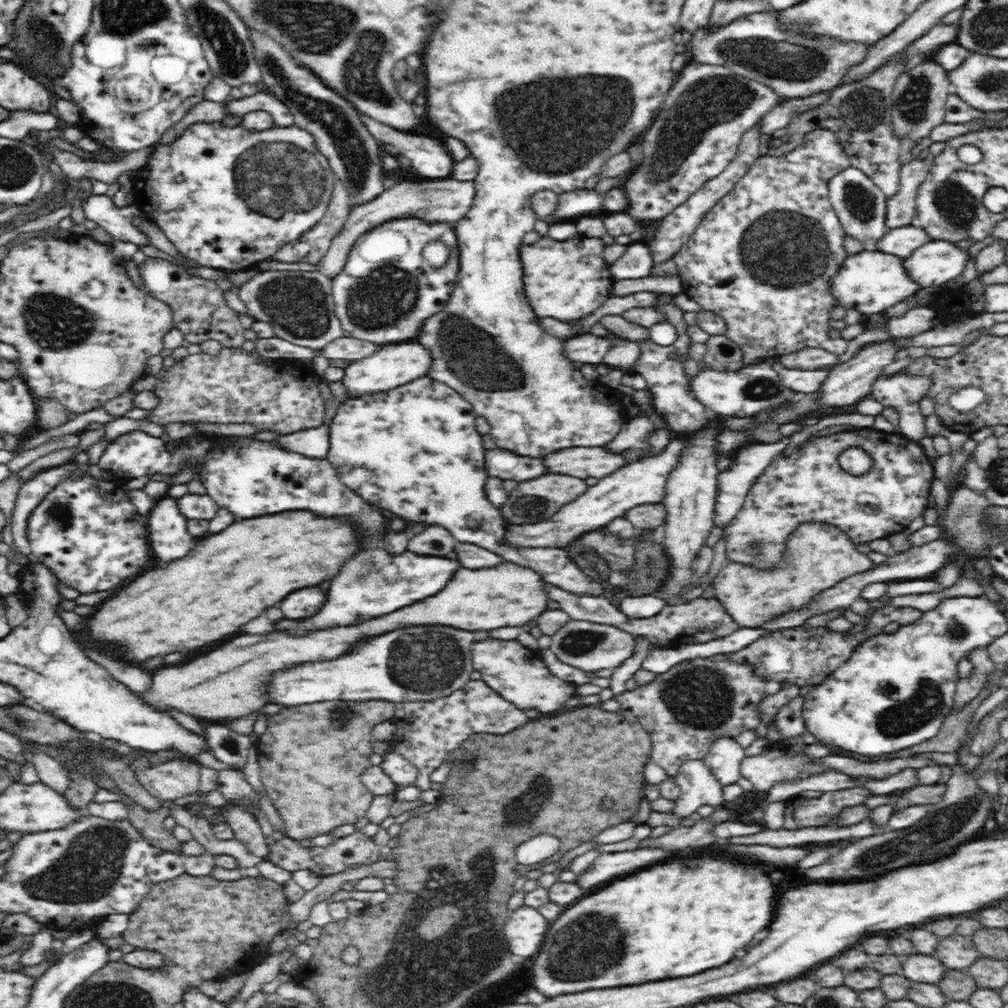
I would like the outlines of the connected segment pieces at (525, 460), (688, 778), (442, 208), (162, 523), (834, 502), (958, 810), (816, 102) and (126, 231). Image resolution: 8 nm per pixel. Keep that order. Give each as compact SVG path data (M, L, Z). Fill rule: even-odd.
M501 448L486 449L484 464L487 467L487 475L502 480L524 481L538 478L548 473L548 469L542 465L542 459L530 458L530 456L516 456L514 452Z
M702 758L683 762L673 781L681 788L682 794L670 813L680 818L690 816L698 806L719 808L724 804L723 786Z
M448 177L444 179L422 179L418 182L401 180L393 187L387 188L378 198L355 206L350 212L343 229L332 239L330 248L317 263L323 275L331 278L342 272L346 264L346 256L355 240L365 232L384 224L385 221L396 220L397 217L417 217L420 220L436 223L455 223L472 208L476 196L475 184L472 181L458 181Z
M166 494L160 498L156 499L154 510L148 515L152 526L152 550L162 562L170 562L186 556L194 548L196 538L186 534L186 520L176 508L177 499Z
M869 427L815 436L794 450L788 458L790 460L770 460L746 495L738 515L722 528L728 561L739 562L754 569L772 569L782 560L789 534L806 522L827 522L827 525L842 529L855 545L888 539L892 534L904 533L915 518L923 516L929 508L928 497L935 479L932 459L917 441L897 432L886 433L870 430ZM854 447L862 448L872 458L870 470L858 476L844 471L839 465L842 452Z
M952 767L952 775L947 781L947 789L941 802L930 805L930 814L908 828L876 834L862 838L846 848L836 848L834 856L828 862L808 868L806 876L816 882L834 882L834 880L874 880L876 876L890 872L894 868L908 866L910 862L924 860L924 856L938 854L946 848L954 848L962 842L968 842L986 822L992 808L996 808L997 796L984 794L976 785L976 780L968 776L971 768Z
M828 92L824 94L816 94L816 96L810 96L810 98L800 98L800 100L790 100L782 106L777 105L772 108L771 112L768 112L761 119L761 134L771 134L775 130L786 127L786 124L790 122L790 116L795 111L804 111L811 107L818 107L825 104L828 101Z
M93 195L87 198L83 210L86 218L104 228L113 240L131 242L138 250L142 246L152 245L146 233L132 223L132 216L141 214L135 204L116 207L107 195Z

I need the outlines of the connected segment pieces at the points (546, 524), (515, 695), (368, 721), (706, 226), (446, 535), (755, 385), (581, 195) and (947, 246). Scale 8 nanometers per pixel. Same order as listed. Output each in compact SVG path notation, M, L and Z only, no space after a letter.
M675 439L668 443L664 452L627 463L611 475L598 479L598 482L589 486L584 494L565 504L556 515L550 516L547 520L537 524L507 525L504 541L516 550L568 546L570 542L582 540L586 530L596 531L596 528L601 528L615 518L622 517L623 513L631 511L631 508L638 507L640 504L660 503L666 494L667 479L670 478L676 463L682 458L687 443L688 440Z
M482 640L472 644L474 670L481 673L481 679L492 690L516 707L524 709L536 708L539 712L561 712L564 702L570 696L577 696L576 686L553 676L536 653L524 648L520 642L510 640Z
M385 700L366 702L318 702L308 706L286 708L270 716L264 734L258 737L255 746L259 759L259 778L272 804L284 820L285 831L291 839L314 838L330 832L342 824L354 824L364 817L370 808L374 795L366 788L360 776L370 767L368 756L372 754L372 726L391 720L395 715L396 703Z
M828 129L812 130L806 132L802 138L800 146L797 146L792 152L780 154L780 156L762 155L751 164L747 175L735 184L735 187L716 202L716 204L704 215L699 222L696 230L690 236L689 242L682 244L680 250L675 252L673 259L676 261L683 291L694 302L698 302L705 310L710 310L718 314L725 321L725 335L738 344L743 350L743 361L748 363L752 360L775 359L778 356L790 354L804 346L813 349L822 349L834 355L844 354L846 350L846 342L834 342L832 338L828 338L828 318L830 318L830 308L836 306L834 291L830 288L830 284L834 281L834 276L838 274L839 268L843 266L844 259L849 255L842 245L844 240L844 229L836 217L833 206L829 199L829 182L834 179L840 172L844 172L846 168L851 167L850 159L842 148L838 137Z
M436 524L426 526L423 532L415 535L408 544L410 552L422 554L422 556L446 556L453 552L453 539L448 530Z
M767 362L746 366L735 372L702 370L690 382L689 391L696 400L704 404L715 415L738 416L738 418L754 416L763 409L784 404L785 400L798 401L804 395L784 386L784 383L779 378L779 374Z
M584 189L572 192L559 193L558 210L555 211L556 217L580 217L581 215L591 215L602 207L602 196L594 189L586 191Z
M930 240L916 248L905 260L906 272L920 288L943 286L962 274L968 254L956 247L955 242Z

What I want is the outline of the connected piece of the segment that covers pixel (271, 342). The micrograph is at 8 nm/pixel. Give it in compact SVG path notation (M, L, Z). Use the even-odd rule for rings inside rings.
M276 336L274 338L258 339L255 342L254 351L266 358L288 360L289 363L293 362L294 364L300 358L308 358L311 360L314 356L320 354L320 350L298 346Z

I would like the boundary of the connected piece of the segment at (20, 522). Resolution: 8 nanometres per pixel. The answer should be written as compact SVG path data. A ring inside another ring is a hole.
M67 462L66 465L58 465L48 469L40 470L33 477L23 480L18 491L14 514L12 516L12 535L14 535L14 546L17 552L22 553L24 557L31 554L31 547L27 540L27 521L30 514L34 511L34 506L44 498L66 476L66 472L75 472L75 474L84 473L81 469Z

